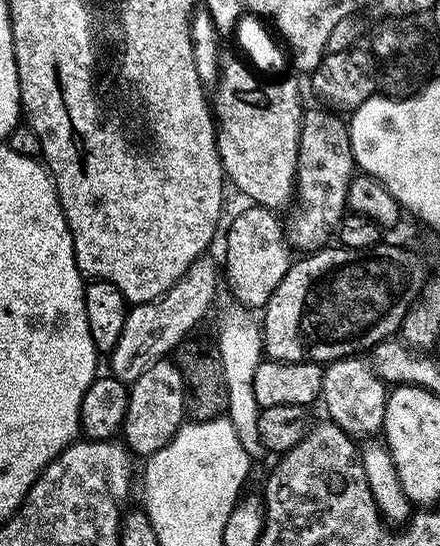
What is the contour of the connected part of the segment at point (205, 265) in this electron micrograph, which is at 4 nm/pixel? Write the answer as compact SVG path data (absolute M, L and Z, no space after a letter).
M201 256L162 297L155 298L153 302L133 305L128 311L118 343L108 356L111 375L122 383L131 384L148 366L175 351L211 308L216 298L216 274L218 278L217 263L215 266L208 256Z

